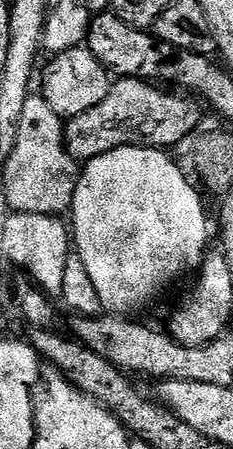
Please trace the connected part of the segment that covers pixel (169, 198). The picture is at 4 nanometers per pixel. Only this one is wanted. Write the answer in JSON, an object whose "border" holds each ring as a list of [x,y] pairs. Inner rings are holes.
{"border":[[[118,148],[109,150],[109,154],[101,154],[97,158],[86,161],[82,165],[77,182],[75,197],[69,209],[70,227],[73,229],[73,244],[77,249],[77,255],[89,270],[89,277],[97,290],[100,302],[104,309],[111,314],[139,314],[146,304],[151,304],[174,280],[182,278],[186,272],[194,273],[203,263],[203,257],[208,255],[207,248],[207,212],[203,209],[203,200],[199,197],[200,189],[187,181],[187,176],[170,160],[166,151],[158,148]]]}

